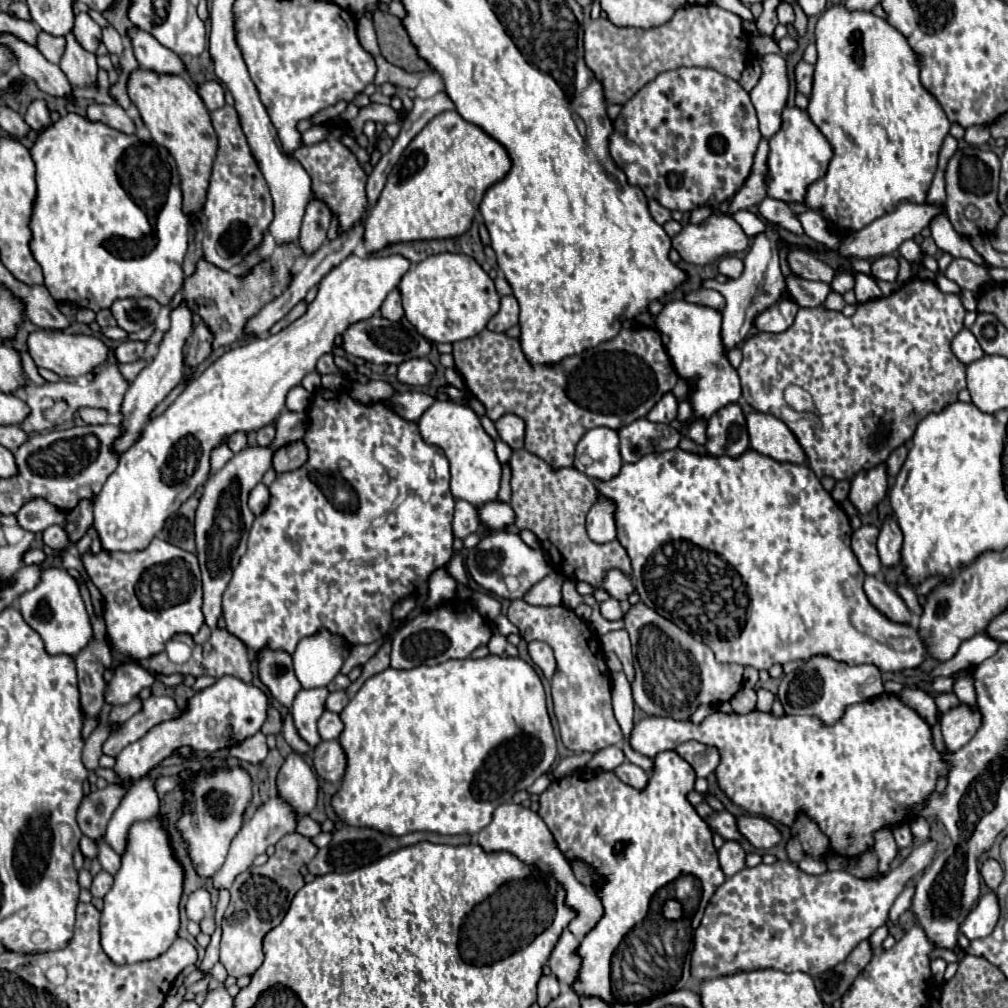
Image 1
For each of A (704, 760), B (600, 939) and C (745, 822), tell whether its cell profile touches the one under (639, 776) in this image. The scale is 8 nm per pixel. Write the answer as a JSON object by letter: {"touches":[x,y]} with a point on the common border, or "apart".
{"A":"apart","B":{"touches":[630,784]},"C":"apart"}

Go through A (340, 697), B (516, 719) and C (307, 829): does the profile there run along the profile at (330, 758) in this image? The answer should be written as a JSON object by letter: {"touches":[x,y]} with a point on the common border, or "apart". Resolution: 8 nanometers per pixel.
{"A":"apart","B":{"touches":[346,760]},"C":"apart"}

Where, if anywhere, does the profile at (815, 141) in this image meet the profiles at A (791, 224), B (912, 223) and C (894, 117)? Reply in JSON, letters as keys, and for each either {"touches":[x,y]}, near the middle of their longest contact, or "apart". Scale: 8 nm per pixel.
{"A":{"touches":[777,199]},"B":"apart","C":{"touches":[830,158]}}

